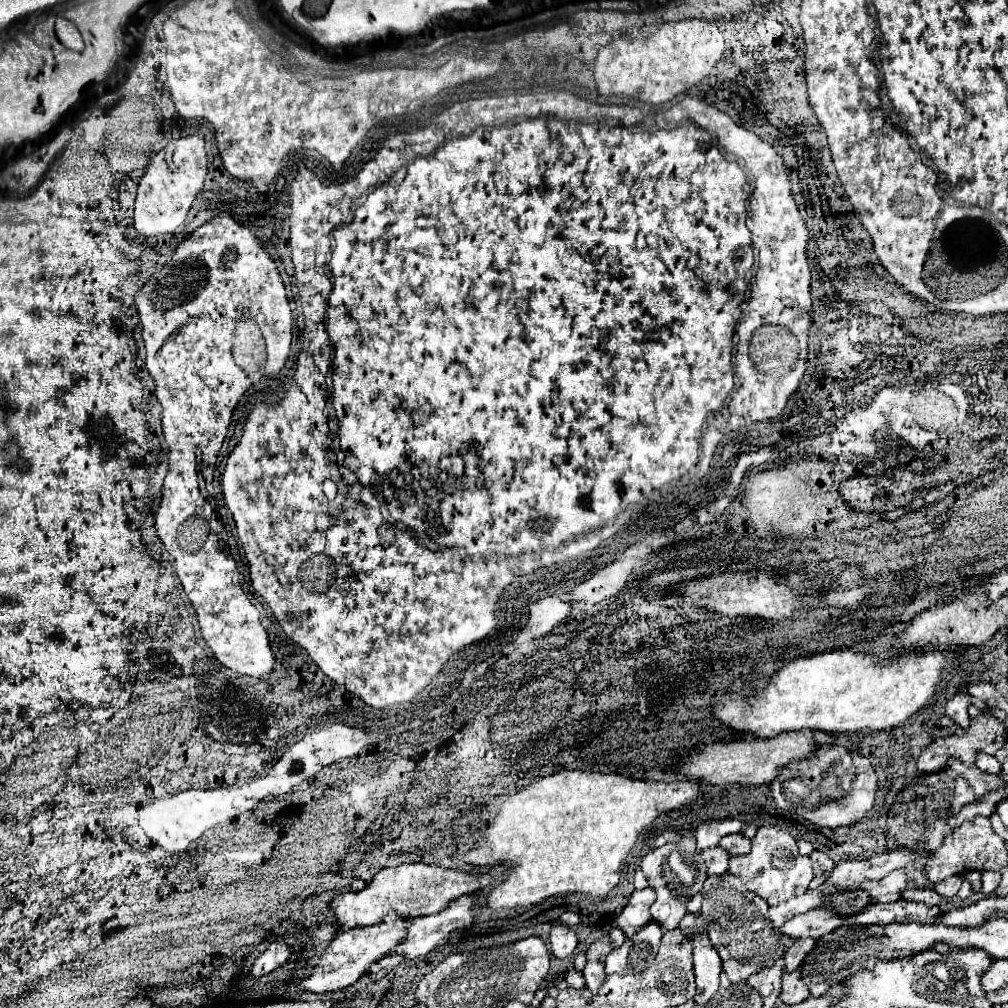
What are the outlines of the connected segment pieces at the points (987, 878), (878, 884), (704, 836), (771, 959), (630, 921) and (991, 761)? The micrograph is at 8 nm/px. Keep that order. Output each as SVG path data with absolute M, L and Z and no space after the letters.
M985 871L983 873L983 887L981 887L981 893L985 895L985 897L989 897L991 893L993 893L993 889L997 887L997 883L999 883L999 873L993 873L993 871Z
M891 871L887 877L883 877L881 881L867 881L861 885L863 891L869 893L869 897L877 903L891 903L891 901L899 901L905 889L905 871Z
M727 819L727 821L711 821L711 823L703 823L695 829L695 839L697 839L697 849L705 851L709 847L715 847L719 843L721 837L731 835L731 833L739 833L745 825L741 821L735 819Z
M725 873L721 877L707 877L701 891L703 891L701 915L709 923L707 931L711 943L719 951L723 971L727 973L731 983L743 983L749 975L759 973L763 965L773 965L777 959L783 957L785 947L777 945L783 943L783 933L771 927L765 899L761 899L757 893L747 891L743 883L731 873Z
M645 887L641 891L633 891L629 897L629 903L617 917L617 925L623 929L627 937L633 937L641 927L645 927L651 921L649 907L655 901L655 891L651 887Z
M979 753L977 755L977 761L975 761L975 767L981 769L981 771L985 771L985 773L993 773L993 775L999 775L1001 773L1001 763L993 755Z

